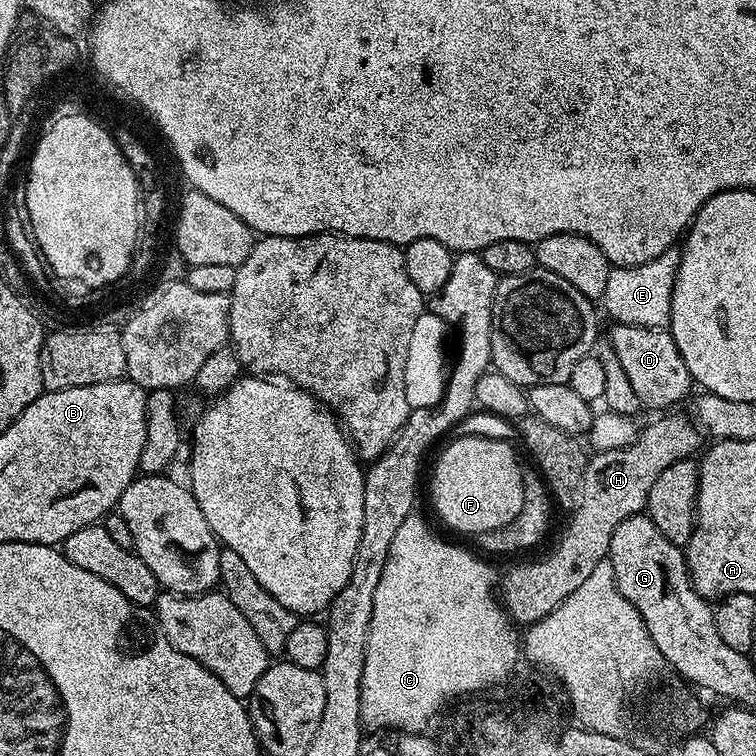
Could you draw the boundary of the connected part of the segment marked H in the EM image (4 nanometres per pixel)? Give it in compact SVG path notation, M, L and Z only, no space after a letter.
M672 414L661 415L664 417L653 424L645 423L628 445L595 453L584 467L582 486L578 486L576 502L570 508L572 517L556 549L545 560L520 564L502 576L498 584L498 599L508 617L517 625L527 626L546 618L550 610L570 598L570 594L574 594L574 590L578 590L578 586L582 586L584 579L594 571L594 566L607 560L614 530L626 518L639 516L647 509L650 486L654 486L658 474L662 474L666 466L695 457L701 451L701 429L687 415L668 415Z

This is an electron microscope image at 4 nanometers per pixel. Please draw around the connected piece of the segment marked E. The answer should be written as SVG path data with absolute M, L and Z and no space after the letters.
M669 250L642 266L613 267L606 278L606 290L602 297L602 305L613 316L611 319L618 324L667 329L674 278L679 265L679 251Z

